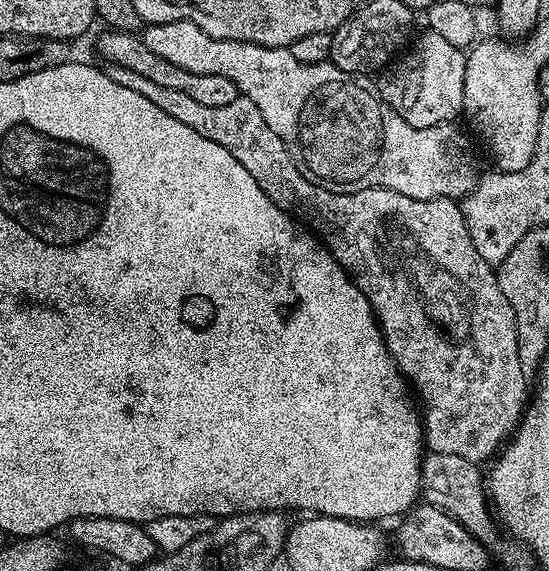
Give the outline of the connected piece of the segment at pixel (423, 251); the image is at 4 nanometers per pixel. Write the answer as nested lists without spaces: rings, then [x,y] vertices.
[[[108,65],[106,71],[109,80],[117,80],[117,84],[121,84],[124,88],[133,88],[133,92],[141,92],[141,96],[145,96],[145,100],[153,100],[153,104],[157,104],[157,108],[161,108],[161,112],[173,116],[173,120],[193,128],[193,132],[201,132],[201,136],[213,140],[213,144],[221,144],[221,148],[225,148],[225,152],[229,152],[229,156],[233,156],[233,160],[237,160],[237,164],[244,166],[245,172],[249,172],[249,176],[253,176],[253,180],[257,180],[257,184],[261,184],[261,192],[265,192],[265,196],[269,196],[269,200],[273,200],[273,204],[277,204],[277,208],[281,208],[302,225],[314,231],[320,243],[330,250],[339,265],[351,275],[354,282],[361,288],[361,292],[365,292],[369,304],[375,309],[379,328],[383,331],[383,342],[391,354],[391,359],[399,366],[403,377],[409,380],[410,385],[414,389],[415,386],[419,389],[419,394],[423,397],[424,404],[427,405],[427,411],[425,409],[422,411],[421,421],[423,424],[423,441],[430,453],[462,456],[464,460],[483,464],[486,458],[488,460],[494,459],[502,451],[505,443],[515,433],[525,413],[525,407],[529,402],[529,390],[527,394],[529,379],[522,374],[520,357],[517,356],[518,329],[515,326],[513,308],[509,306],[509,301],[501,292],[498,276],[492,263],[487,262],[481,256],[481,252],[477,252],[477,248],[473,248],[473,240],[469,236],[469,228],[465,224],[463,207],[456,199],[430,198],[429,200],[419,200],[413,196],[401,196],[401,192],[393,192],[380,186],[365,188],[361,192],[353,192],[352,194],[338,194],[332,190],[326,190],[316,182],[312,182],[303,173],[299,163],[287,151],[287,145],[283,143],[281,136],[277,136],[277,132],[273,132],[273,128],[269,128],[265,124],[265,120],[261,116],[261,108],[257,108],[257,104],[253,104],[253,100],[240,96],[237,100],[233,100],[233,104],[224,104],[222,108],[205,108],[205,104],[199,103],[198,100],[192,100],[187,93],[177,92],[174,88],[161,88],[161,84],[153,84],[153,80],[145,80],[145,76],[137,76],[137,72],[129,72],[129,68]]]

